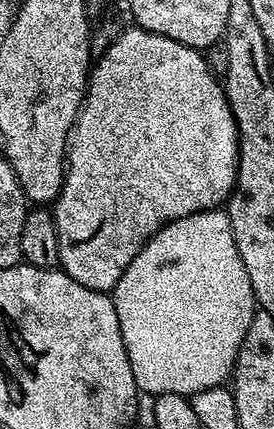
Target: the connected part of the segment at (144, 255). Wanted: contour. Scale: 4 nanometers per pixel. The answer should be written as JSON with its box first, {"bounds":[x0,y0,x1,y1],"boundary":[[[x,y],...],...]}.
{"bounds":[111,208,258,396],"boundary":[[[221,208],[195,212],[191,216],[183,216],[173,222],[165,223],[165,227],[158,234],[154,234],[148,244],[133,257],[131,264],[127,264],[123,276],[111,291],[111,297],[115,304],[115,312],[119,316],[119,328],[123,332],[123,344],[127,348],[127,360],[131,360],[131,372],[135,376],[135,384],[138,391],[145,393],[146,390],[149,396],[158,394],[192,396],[212,386],[222,385],[233,373],[233,366],[237,363],[237,353],[243,344],[243,336],[247,336],[247,328],[251,328],[253,311],[258,309],[257,297],[253,295],[251,288],[251,276],[247,276],[247,268],[239,256],[239,248],[235,248],[231,220],[228,213]]]}

